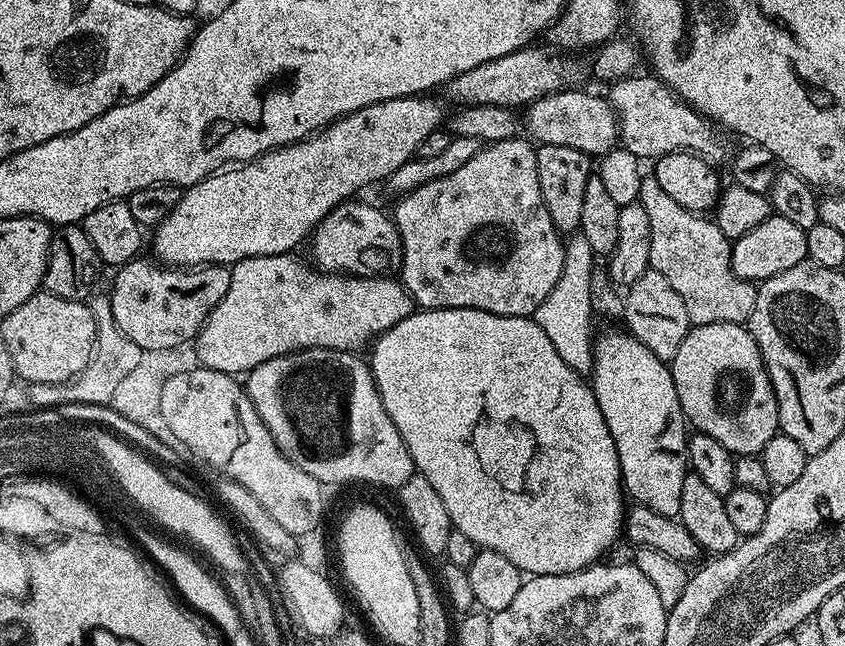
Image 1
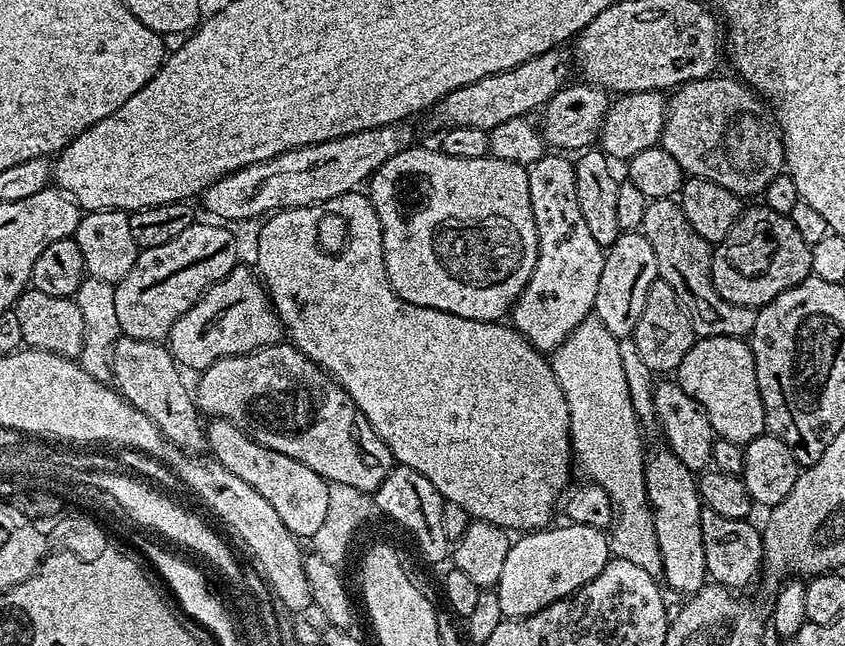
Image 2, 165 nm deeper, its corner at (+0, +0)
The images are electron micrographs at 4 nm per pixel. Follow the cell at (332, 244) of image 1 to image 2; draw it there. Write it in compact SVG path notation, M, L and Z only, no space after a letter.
M363 191L347 192L338 198L330 198L321 204L311 204L309 208L281 208L279 212L273 212L263 221L264 224L260 228L260 237L256 240L256 264L255 271L258 273L266 291L269 300L272 301L272 307L276 309L276 317L280 320L283 331L286 333L287 339L302 354L306 354L306 358L310 358L324 369L336 383L341 384L346 390L346 394L350 394L352 401L358 406L358 410L362 410L362 414L370 422L370 426L374 426L374 430L388 443L388 447L392 450L392 459L397 465L413 468L418 470L420 474L432 480L432 485L438 490L438 494L443 496L449 504L457 504L462 506L462 510L466 510L466 514L471 516L473 520L485 520L499 528L507 528L515 530L517 533L523 534L529 530L539 530L549 527L553 523L552 508L557 507L558 497L565 491L566 484L562 481L567 478L574 468L574 455L572 452L572 435L570 434L570 410L566 406L566 394L562 390L562 386L558 382L558 378L554 378L554 370L552 369L549 357L545 353L539 352L530 341L526 340L522 333L517 332L515 328L504 322L489 322L487 320L471 320L470 318L458 318L449 312L439 312L433 308L423 308L422 306L414 306L408 304L402 298L398 298L398 294L388 285L388 275L384 273L384 247L382 246L382 226L378 222L378 214L374 210L371 199L367 195L363 196Z

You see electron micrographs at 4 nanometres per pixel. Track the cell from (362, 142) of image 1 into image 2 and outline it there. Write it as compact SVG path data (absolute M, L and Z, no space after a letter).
M553 50L535 56L510 70L490 74L486 78L478 78L478 82L470 82L458 90L447 92L442 99L432 105L430 116L433 116L444 130L458 126L474 126L478 130L489 132L491 128L502 122L510 122L510 118L535 113L544 107L544 103L553 94L565 87L569 79L567 76L570 60L569 57L567 60L562 53L563 51Z

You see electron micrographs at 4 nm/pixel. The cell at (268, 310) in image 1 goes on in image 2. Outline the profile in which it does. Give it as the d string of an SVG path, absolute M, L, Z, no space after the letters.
M238 266L230 270L226 278L213 284L197 304L174 322L166 344L181 369L193 368L193 373L199 374L227 356L241 356L257 352L267 344L281 343L282 325L276 317L276 309L259 275L248 268Z

